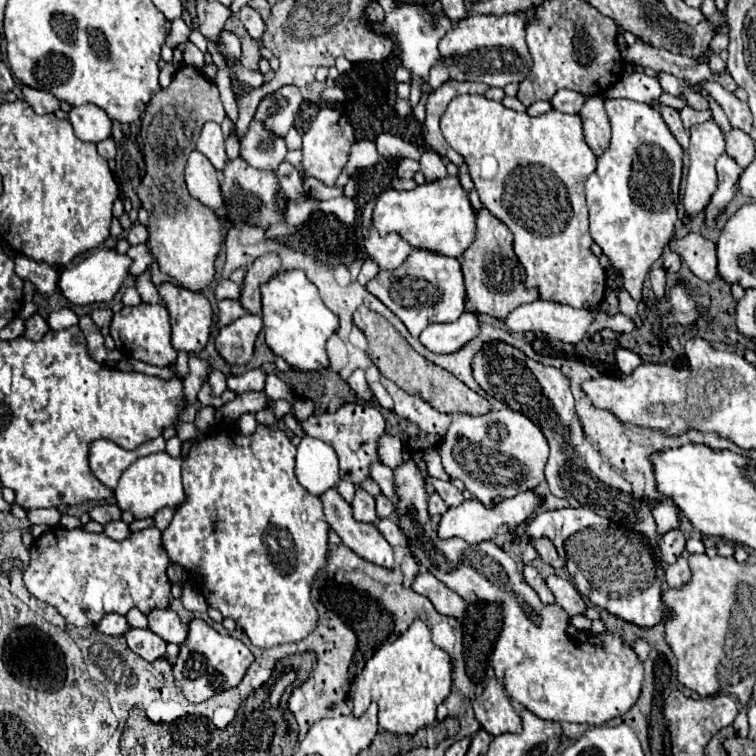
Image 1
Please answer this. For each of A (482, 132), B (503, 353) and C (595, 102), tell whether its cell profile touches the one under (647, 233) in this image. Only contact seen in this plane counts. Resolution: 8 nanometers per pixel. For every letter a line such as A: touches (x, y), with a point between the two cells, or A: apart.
A: touches (586, 201)
B: apart
C: touches (609, 125)

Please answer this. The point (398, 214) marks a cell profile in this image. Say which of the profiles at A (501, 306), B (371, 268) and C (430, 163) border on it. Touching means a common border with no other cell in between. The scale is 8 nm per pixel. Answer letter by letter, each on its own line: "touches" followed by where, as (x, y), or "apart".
A: touches (473, 238)
B: apart
C: touches (437, 179)

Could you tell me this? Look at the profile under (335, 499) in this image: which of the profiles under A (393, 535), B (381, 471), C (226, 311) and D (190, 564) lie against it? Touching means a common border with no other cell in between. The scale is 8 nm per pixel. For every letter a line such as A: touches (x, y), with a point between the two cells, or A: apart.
A: touches (382, 535)
B: apart
C: apart
D: touches (323, 513)

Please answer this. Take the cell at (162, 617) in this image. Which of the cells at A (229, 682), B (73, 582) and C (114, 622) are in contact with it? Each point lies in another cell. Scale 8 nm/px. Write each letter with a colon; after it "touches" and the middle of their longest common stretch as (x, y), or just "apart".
A: touches (186, 635)
B: touches (158, 608)
C: apart

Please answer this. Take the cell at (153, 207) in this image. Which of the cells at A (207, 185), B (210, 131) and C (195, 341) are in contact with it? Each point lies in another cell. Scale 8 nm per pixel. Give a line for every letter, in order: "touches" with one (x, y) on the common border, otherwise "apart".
A: touches (189, 192)
B: touches (201, 130)
C: touches (187, 288)

